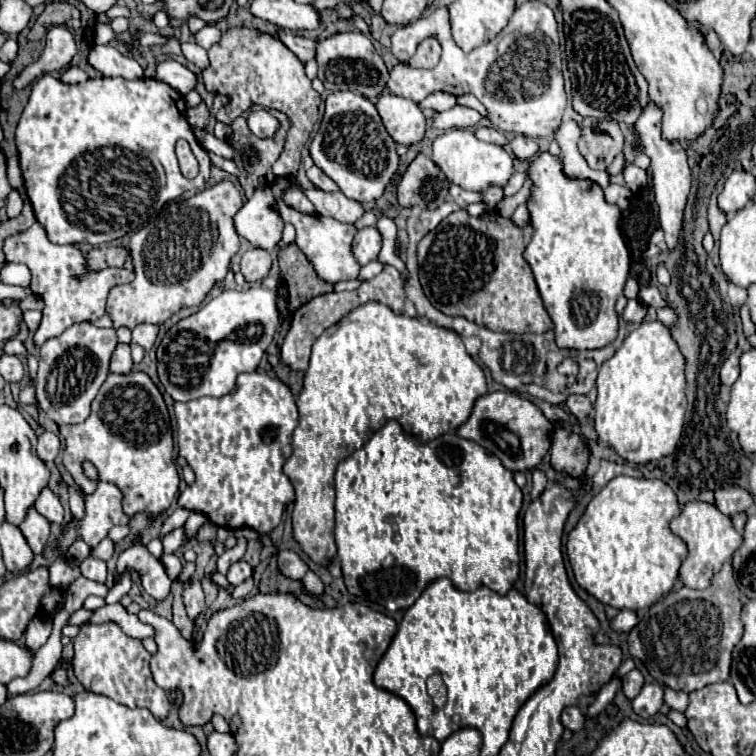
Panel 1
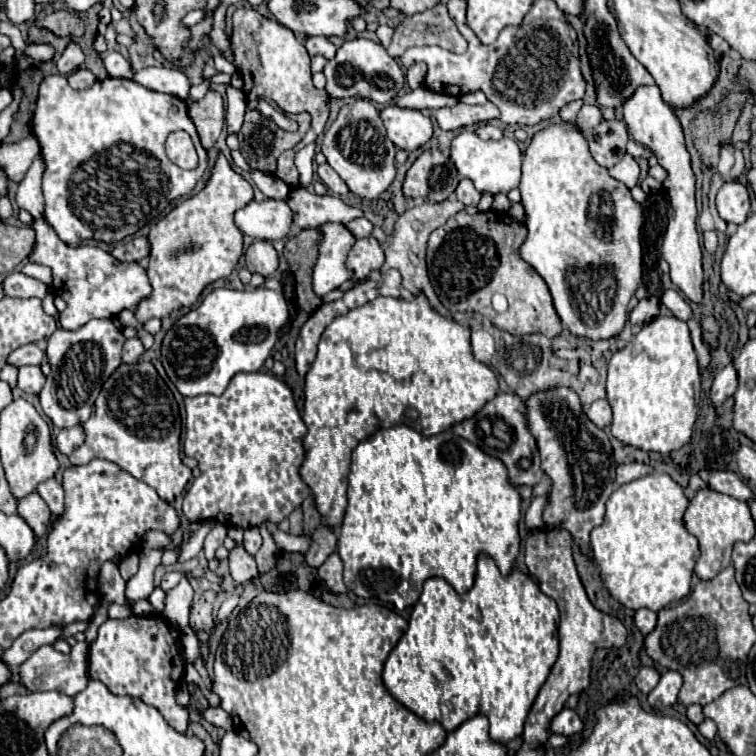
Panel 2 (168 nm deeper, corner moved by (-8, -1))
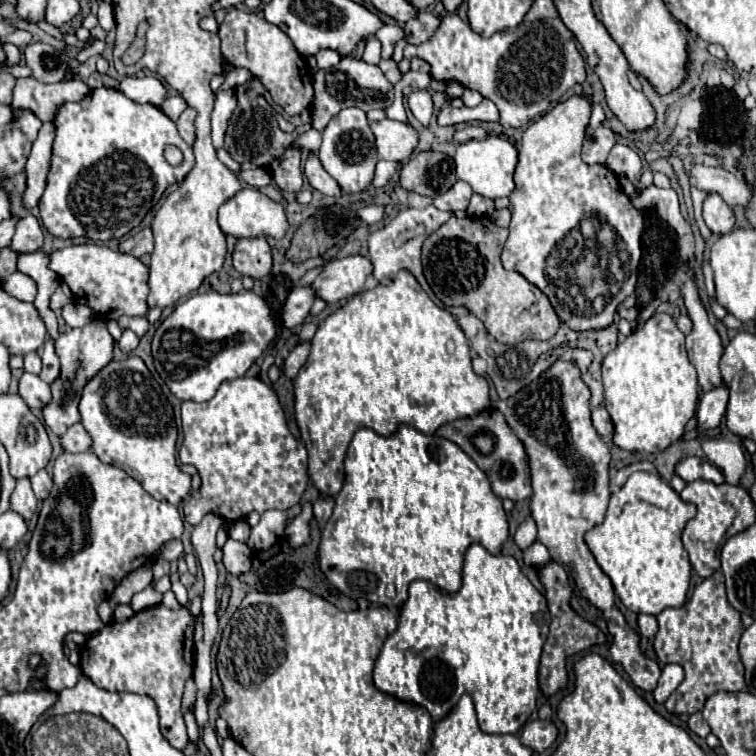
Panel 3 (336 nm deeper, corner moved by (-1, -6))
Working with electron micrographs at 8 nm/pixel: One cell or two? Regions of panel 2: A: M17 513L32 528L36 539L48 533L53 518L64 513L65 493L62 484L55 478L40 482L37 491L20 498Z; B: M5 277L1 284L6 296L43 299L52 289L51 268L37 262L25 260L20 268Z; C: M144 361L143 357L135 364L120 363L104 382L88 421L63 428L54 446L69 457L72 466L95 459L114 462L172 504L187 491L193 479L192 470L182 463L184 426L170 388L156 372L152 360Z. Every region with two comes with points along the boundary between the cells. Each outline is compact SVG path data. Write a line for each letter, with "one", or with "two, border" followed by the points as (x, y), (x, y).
A: two, border (37, 491), (47, 505), (52, 518)
B: two, border (20, 268), (27, 275), (40, 280), (49, 289)
C: two, border (83, 425), (84, 441), (68, 456)

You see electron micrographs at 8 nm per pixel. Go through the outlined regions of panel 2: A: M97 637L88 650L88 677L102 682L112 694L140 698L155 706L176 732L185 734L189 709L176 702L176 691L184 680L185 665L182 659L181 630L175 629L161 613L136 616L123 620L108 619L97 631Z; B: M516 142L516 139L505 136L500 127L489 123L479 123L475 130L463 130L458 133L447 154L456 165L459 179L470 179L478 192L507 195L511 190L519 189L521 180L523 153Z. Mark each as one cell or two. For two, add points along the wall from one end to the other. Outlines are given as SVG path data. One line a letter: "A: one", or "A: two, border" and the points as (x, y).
A: one
B: two, border (474, 130), (482, 139), (498, 139), (504, 135)

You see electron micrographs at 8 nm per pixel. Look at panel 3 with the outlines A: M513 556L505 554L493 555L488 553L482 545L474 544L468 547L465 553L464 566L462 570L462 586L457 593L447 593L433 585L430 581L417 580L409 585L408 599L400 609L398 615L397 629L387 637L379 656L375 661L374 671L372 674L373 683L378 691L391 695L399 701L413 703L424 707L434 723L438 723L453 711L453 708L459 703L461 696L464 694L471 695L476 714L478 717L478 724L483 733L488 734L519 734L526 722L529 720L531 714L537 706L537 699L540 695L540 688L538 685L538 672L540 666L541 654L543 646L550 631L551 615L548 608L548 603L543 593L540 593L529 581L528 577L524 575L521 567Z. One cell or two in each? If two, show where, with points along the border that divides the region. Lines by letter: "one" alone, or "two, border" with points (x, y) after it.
A: one

